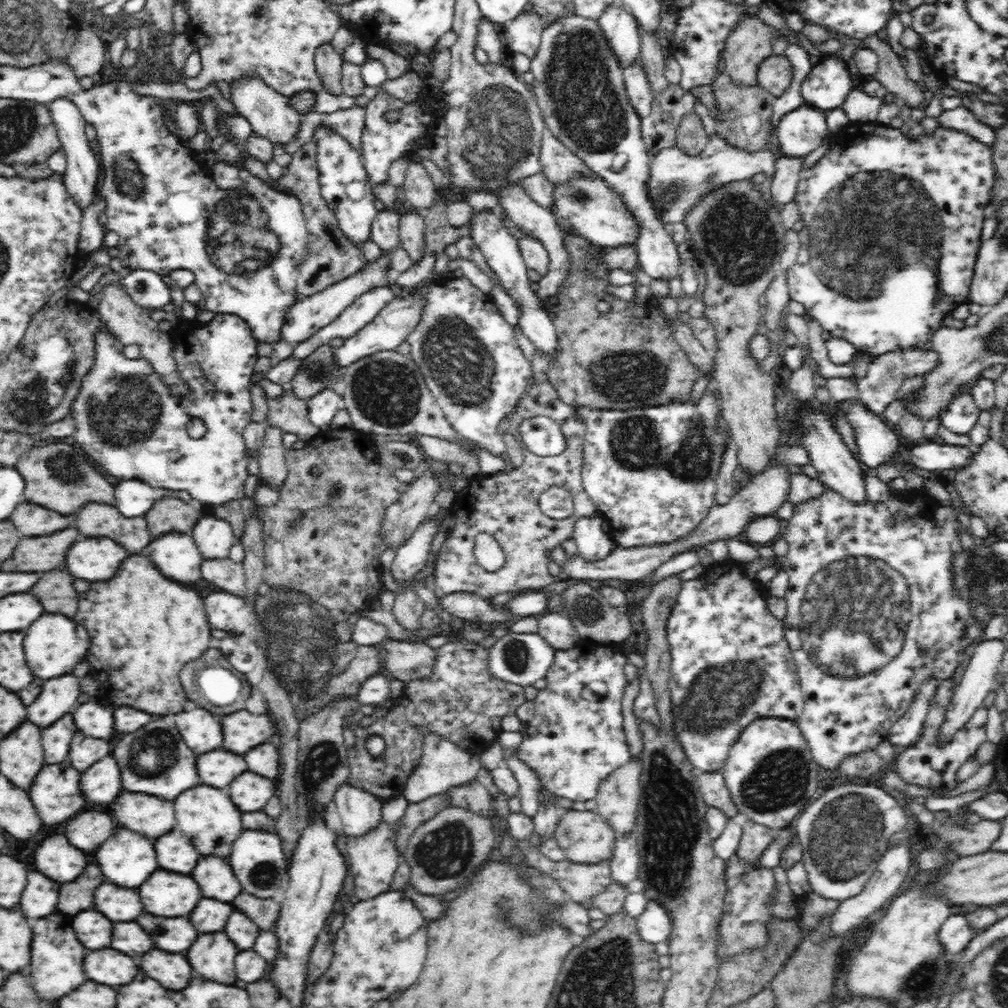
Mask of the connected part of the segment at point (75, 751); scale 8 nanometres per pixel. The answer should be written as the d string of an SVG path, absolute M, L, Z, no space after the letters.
M77 731L72 738L69 750L68 764L72 764L74 768L80 768L80 770L86 770L94 762L98 762L100 758L110 754L112 748L107 740L84 736Z

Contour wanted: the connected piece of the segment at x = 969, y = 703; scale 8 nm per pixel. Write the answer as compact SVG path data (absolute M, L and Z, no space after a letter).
M983 640L978 646L972 647L968 654L968 658L964 662L964 675L960 680L960 684L956 686L955 696L951 699L951 704L946 709L946 720L940 726L938 732L938 741L947 743L958 729L961 729L966 721L978 710L982 708L983 700L989 691L995 687L995 678L999 675L1001 661L1007 652L1007 644L1004 640Z

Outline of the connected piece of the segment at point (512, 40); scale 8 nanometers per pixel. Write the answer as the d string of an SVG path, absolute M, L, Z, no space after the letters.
M522 12L505 25L507 46L512 53L522 53L531 59L538 54L545 23L537 15Z

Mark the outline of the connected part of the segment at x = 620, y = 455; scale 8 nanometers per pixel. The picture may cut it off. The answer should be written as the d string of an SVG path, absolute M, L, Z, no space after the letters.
M707 389L698 403L688 400L650 408L591 409L584 416L583 488L609 524L607 533L617 545L652 547L686 539L708 516L715 506L716 475L726 440L714 426L720 412L720 399Z

